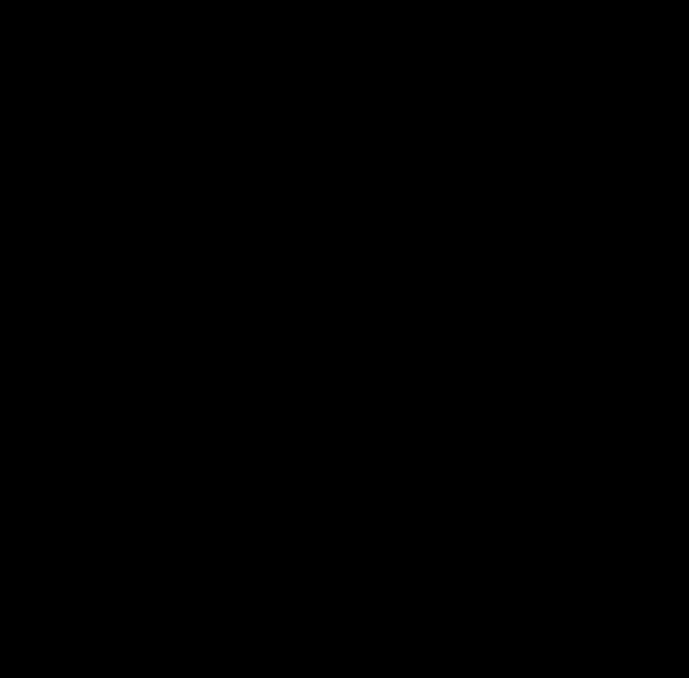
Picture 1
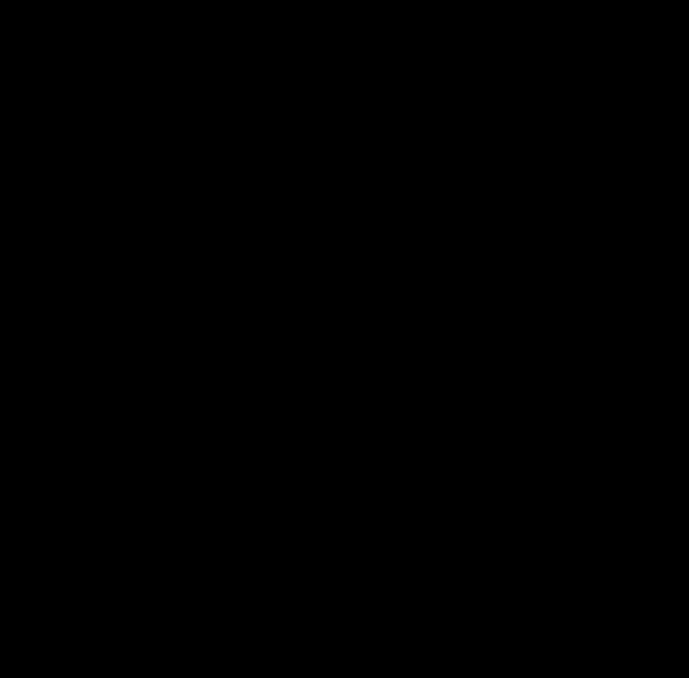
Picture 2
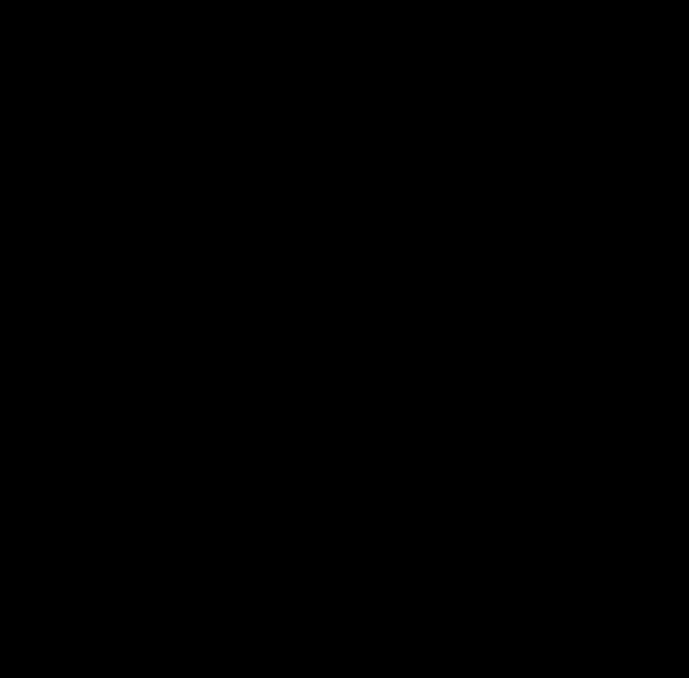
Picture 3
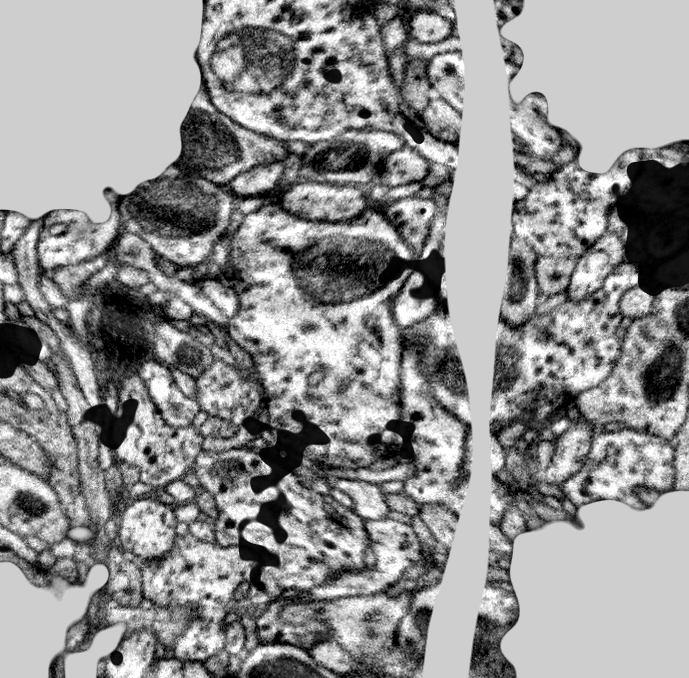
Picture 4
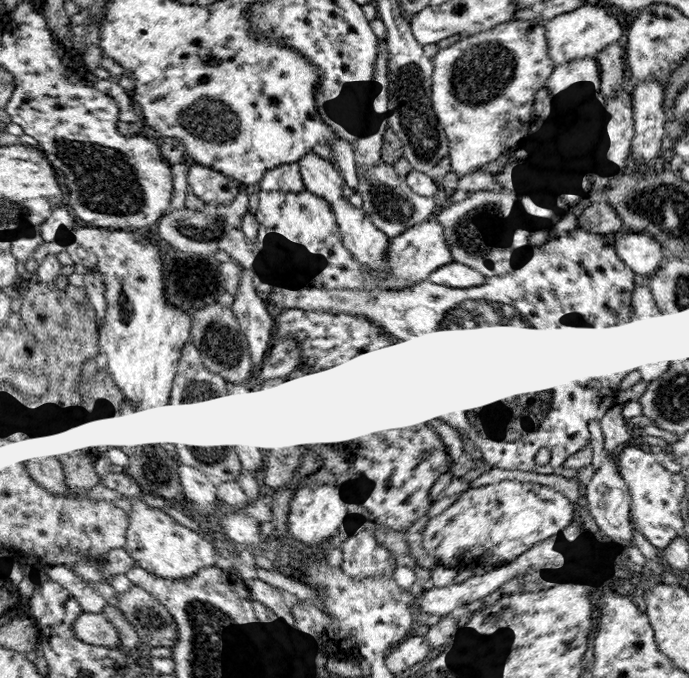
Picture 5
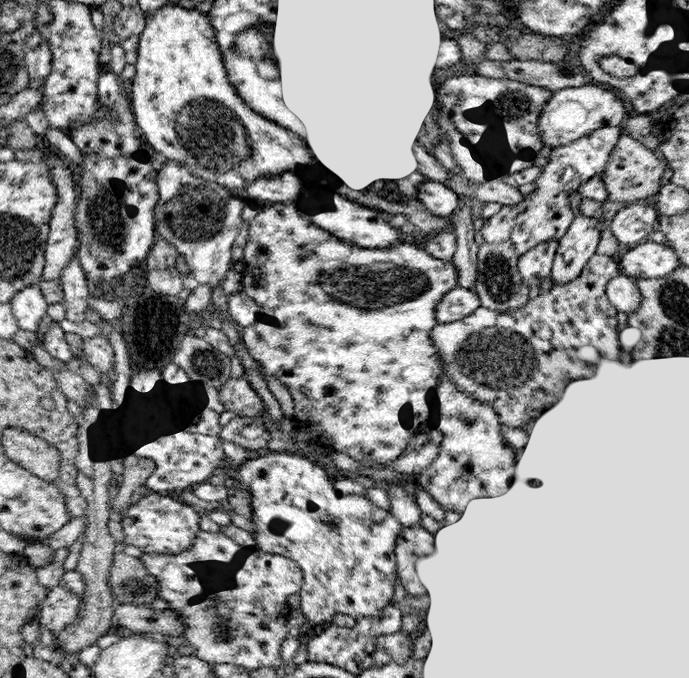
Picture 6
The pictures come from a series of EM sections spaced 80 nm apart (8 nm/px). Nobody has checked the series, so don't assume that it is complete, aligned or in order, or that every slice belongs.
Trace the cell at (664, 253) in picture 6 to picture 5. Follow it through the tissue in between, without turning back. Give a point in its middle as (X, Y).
(642, 253)

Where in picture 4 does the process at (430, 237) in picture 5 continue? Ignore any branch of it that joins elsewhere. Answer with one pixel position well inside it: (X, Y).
(320, 302)

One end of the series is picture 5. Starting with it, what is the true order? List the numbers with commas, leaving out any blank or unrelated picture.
5, 6, 4

